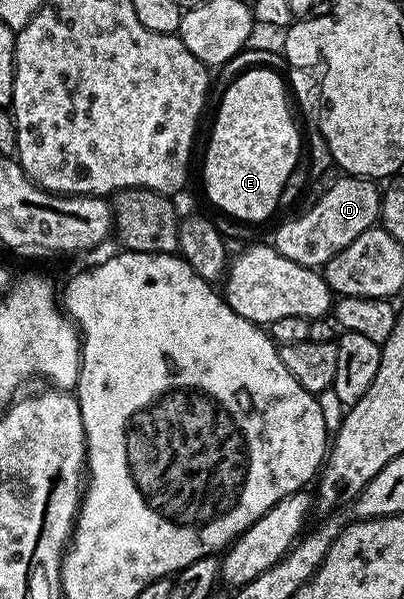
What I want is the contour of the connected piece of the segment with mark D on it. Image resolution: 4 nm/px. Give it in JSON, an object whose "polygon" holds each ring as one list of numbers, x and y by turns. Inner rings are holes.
{"polygon":[[337,177,336,182,326,193,319,195,316,203,305,214,284,222,270,238,271,245,286,260,294,260,294,264,302,264,313,268,323,268,328,261,342,248,346,248,362,232,373,229,380,216,380,196,382,190,373,179]]}

